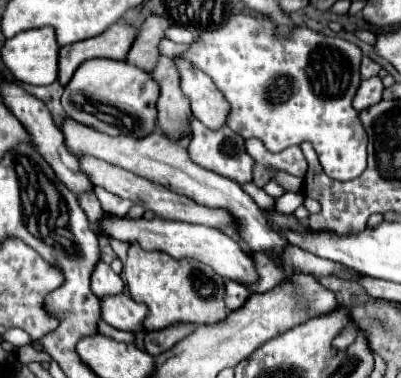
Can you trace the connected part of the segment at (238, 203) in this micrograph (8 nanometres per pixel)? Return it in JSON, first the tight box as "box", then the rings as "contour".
{"box":[61,118,283,262],"contour":[[[63,118],[61,124],[61,132],[65,136],[65,146],[71,154],[75,154],[77,158],[81,156],[93,156],[99,160],[105,160],[109,164],[115,164],[119,168],[125,168],[133,174],[139,174],[151,182],[163,184],[165,188],[177,192],[177,194],[185,194],[189,198],[193,198],[195,202],[201,202],[205,206],[217,206],[217,208],[225,208],[231,210],[233,216],[237,218],[237,232],[241,234],[241,238],[247,242],[251,252],[265,252],[269,254],[275,262],[279,262],[279,258],[271,252],[271,250],[281,250],[283,238],[279,234],[275,234],[265,218],[263,218],[263,210],[259,210],[259,206],[253,202],[253,198],[233,180],[219,176],[215,172],[209,172],[205,168],[201,168],[199,164],[195,164],[189,154],[187,148],[183,144],[179,144],[177,140],[167,138],[165,134],[161,134],[159,130],[155,130],[153,134],[145,136],[145,138],[129,138],[129,136],[109,136],[109,134],[101,134],[101,130],[93,130],[91,126],[85,126],[73,118]]]}

